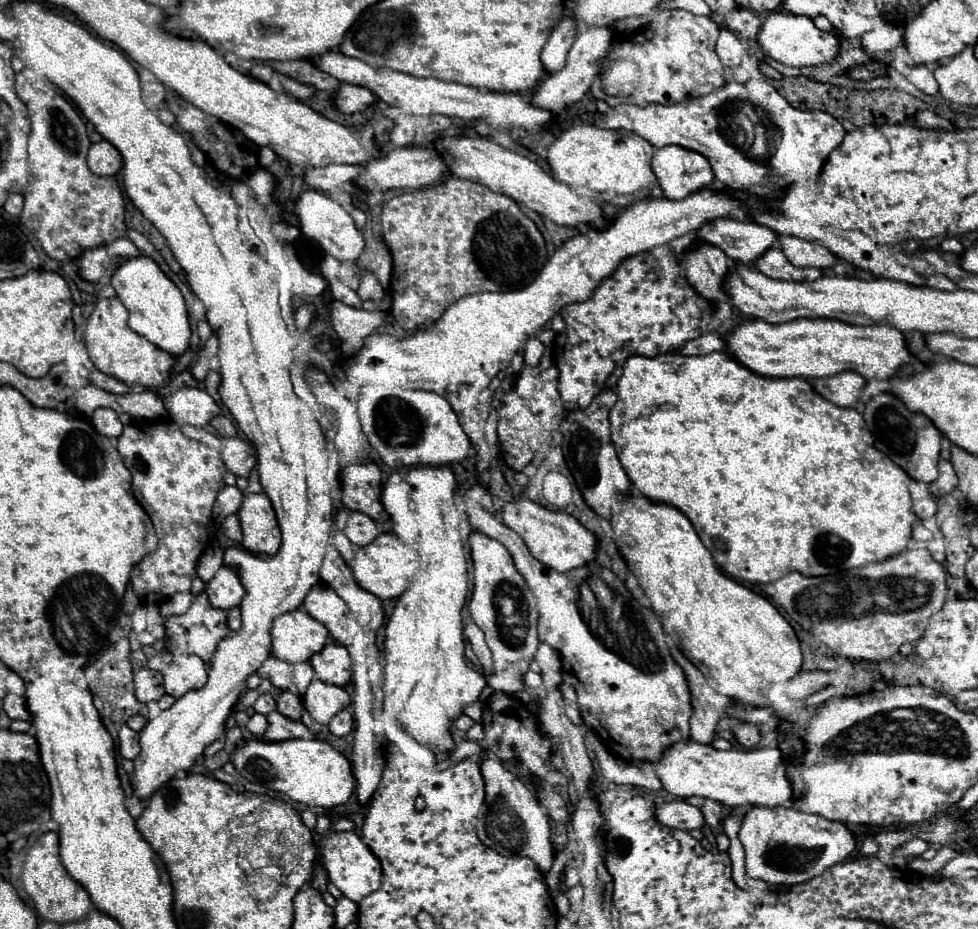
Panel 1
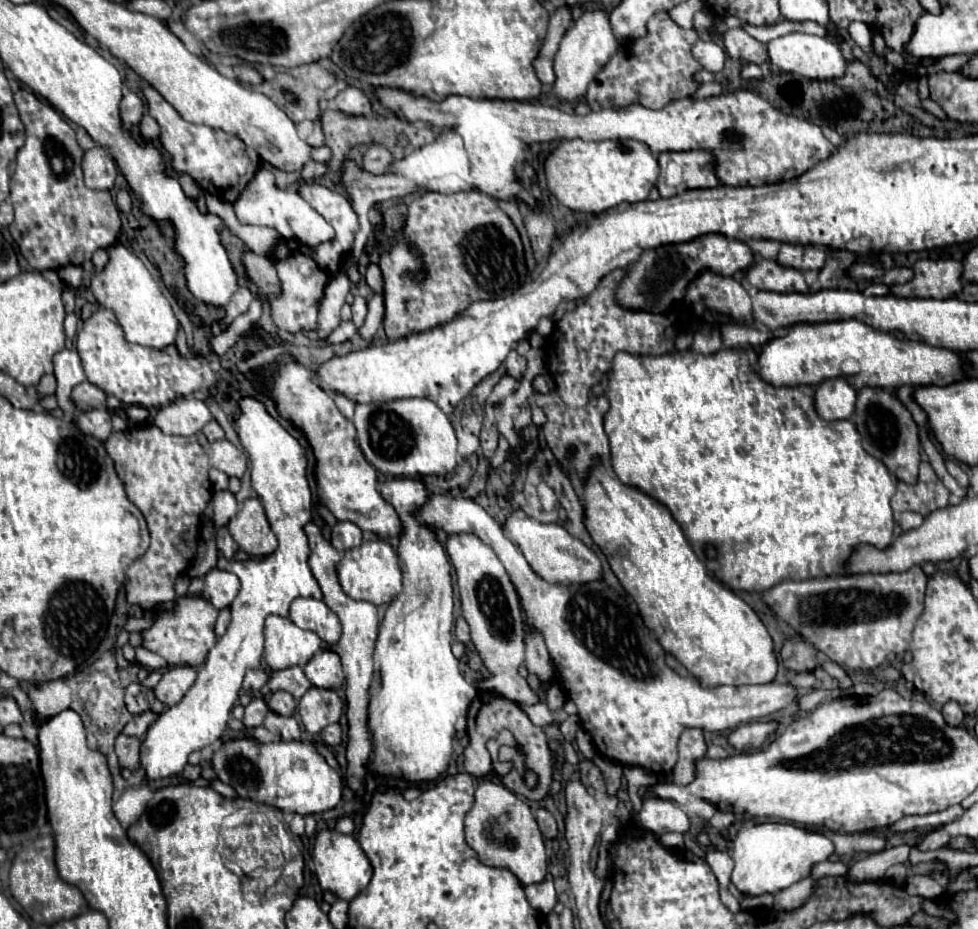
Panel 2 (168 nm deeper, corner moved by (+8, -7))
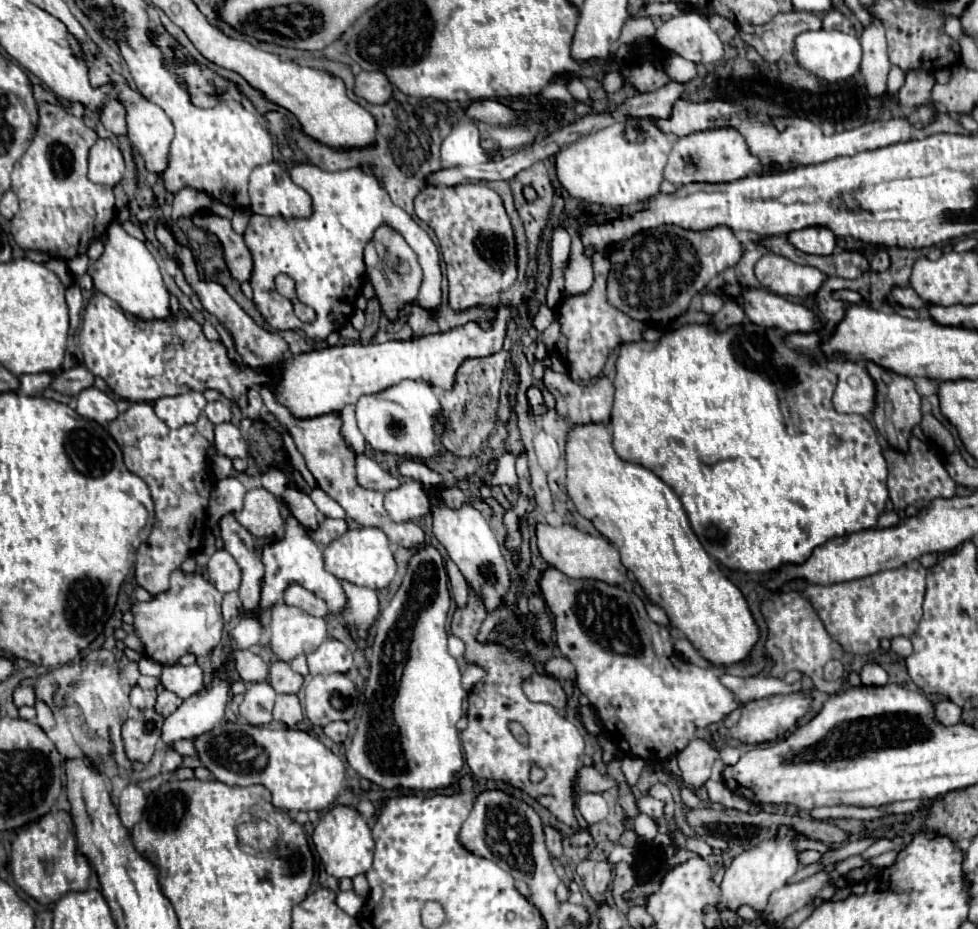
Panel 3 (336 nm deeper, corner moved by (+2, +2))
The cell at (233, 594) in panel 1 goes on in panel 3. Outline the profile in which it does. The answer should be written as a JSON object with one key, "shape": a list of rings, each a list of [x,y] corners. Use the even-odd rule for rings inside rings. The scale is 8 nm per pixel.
{"shape":[[[217,550],[207,564],[207,574],[209,574],[209,582],[221,592],[233,592],[239,588],[241,582],[241,570],[237,566],[237,562],[231,558],[231,554],[227,554],[227,550]]]}

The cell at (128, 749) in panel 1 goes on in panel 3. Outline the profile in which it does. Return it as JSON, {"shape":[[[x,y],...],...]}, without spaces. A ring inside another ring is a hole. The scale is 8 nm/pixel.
{"shape":[[[143,710],[137,718],[123,724],[123,742],[129,760],[147,764],[159,742],[163,718],[155,710]]]}

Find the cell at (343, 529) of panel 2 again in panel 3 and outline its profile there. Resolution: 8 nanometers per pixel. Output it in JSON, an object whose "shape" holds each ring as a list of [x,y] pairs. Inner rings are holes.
{"shape":[[[325,518],[325,522],[319,526],[317,532],[309,532],[309,536],[321,544],[327,546],[331,544],[335,538],[343,536],[349,530],[349,522],[347,520],[333,520],[333,518]]]}

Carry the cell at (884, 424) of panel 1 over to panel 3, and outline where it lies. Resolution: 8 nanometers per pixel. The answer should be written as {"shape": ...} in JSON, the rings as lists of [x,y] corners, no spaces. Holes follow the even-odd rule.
{"shape":[[[873,362],[867,364],[867,370],[875,382],[875,410],[871,414],[873,424],[875,424],[877,432],[889,442],[889,446],[893,450],[907,454],[911,430],[913,430],[913,426],[917,426],[921,422],[921,398],[915,392],[913,380],[907,376],[899,376],[891,370],[885,370]]]}

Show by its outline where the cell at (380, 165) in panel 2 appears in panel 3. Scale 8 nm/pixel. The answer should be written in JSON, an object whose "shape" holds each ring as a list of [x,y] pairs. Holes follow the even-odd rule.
{"shape":[[[387,224],[375,230],[373,238],[365,246],[365,264],[367,264],[367,278],[375,286],[377,298],[387,318],[393,320],[401,308],[407,308],[415,302],[423,272],[417,254],[411,250],[411,246],[407,246],[407,242],[403,242],[403,236],[397,230],[391,230],[391,226]]]}

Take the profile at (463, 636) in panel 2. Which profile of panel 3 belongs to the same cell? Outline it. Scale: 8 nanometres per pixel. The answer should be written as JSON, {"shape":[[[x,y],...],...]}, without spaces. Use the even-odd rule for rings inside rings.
{"shape":[[[447,560],[447,574],[449,574],[449,584],[451,584],[451,596],[453,596],[455,604],[459,608],[463,608],[469,598],[469,588],[465,584],[465,578],[461,576],[459,568],[451,560]]]}

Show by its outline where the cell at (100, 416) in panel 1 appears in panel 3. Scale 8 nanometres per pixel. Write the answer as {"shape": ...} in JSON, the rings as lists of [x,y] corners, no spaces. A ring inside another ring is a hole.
{"shape":[[[87,388],[77,396],[77,414],[89,420],[95,420],[101,426],[107,426],[117,418],[119,412],[111,396],[103,394],[97,388]]]}

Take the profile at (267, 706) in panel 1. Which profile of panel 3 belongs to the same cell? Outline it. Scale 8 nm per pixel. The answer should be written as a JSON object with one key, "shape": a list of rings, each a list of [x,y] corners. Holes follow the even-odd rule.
{"shape":[[[255,682],[249,684],[249,690],[245,692],[245,700],[239,706],[241,716],[253,724],[253,726],[261,726],[261,724],[269,724],[271,712],[273,712],[273,704],[275,704],[275,690],[269,686],[269,682]]]}

